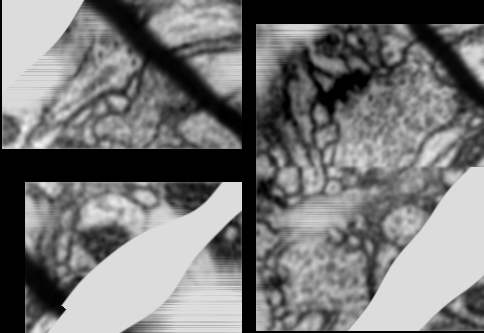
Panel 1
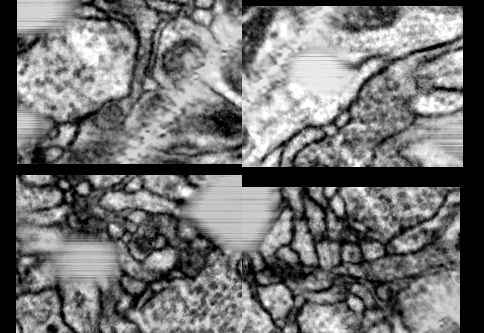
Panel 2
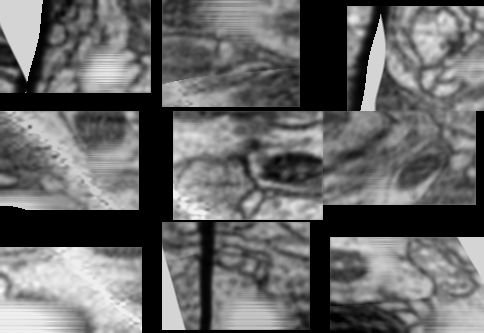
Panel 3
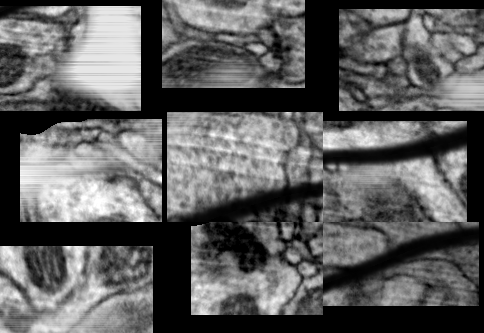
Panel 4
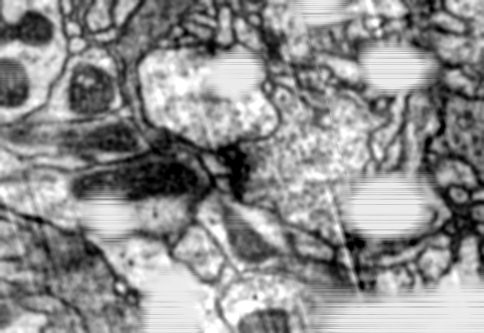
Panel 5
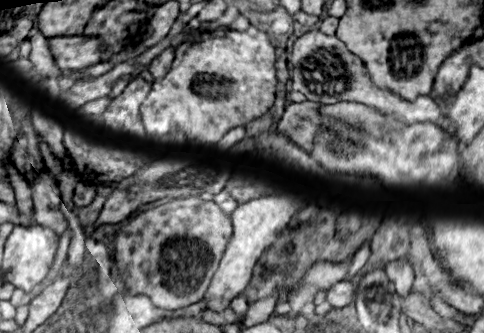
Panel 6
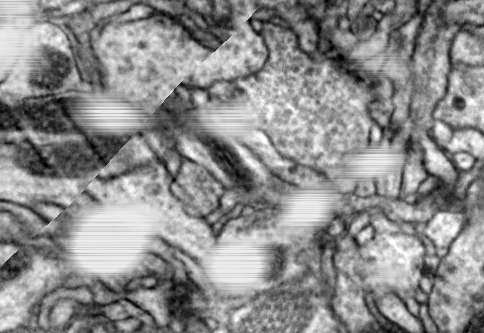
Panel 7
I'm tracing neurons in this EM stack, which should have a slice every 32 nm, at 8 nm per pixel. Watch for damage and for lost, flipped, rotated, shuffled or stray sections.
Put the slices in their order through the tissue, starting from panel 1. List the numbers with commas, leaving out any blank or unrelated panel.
1, 7, 2, 5, 6, 4, 3

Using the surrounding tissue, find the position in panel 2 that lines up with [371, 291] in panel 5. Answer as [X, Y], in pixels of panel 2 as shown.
[349, 285]

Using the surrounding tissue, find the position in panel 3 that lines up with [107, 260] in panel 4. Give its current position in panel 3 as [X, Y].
[175, 5]

